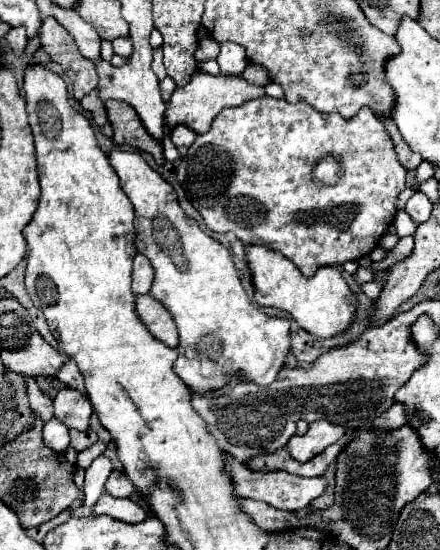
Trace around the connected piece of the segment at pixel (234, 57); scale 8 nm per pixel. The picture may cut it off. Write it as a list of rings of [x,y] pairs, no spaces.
[[[221,43],[217,63],[219,63],[223,75],[241,75],[243,69],[247,67],[245,49],[237,43]]]

